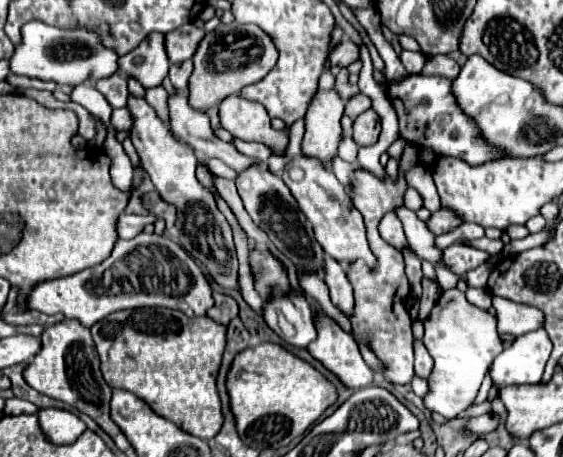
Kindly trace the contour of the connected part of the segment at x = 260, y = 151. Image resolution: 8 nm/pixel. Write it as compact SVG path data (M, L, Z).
M234 138L232 144L234 144L234 148L236 148L238 152L242 152L242 154L246 154L246 156L250 156L250 158L258 158L258 160L262 160L262 162L266 162L266 160L270 158L270 150L266 150L266 146L258 144L258 142L242 142L242 140Z

